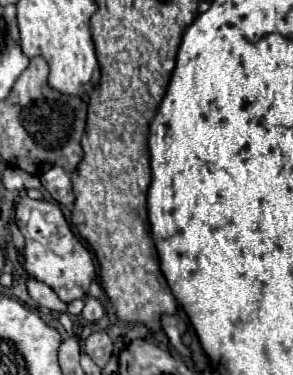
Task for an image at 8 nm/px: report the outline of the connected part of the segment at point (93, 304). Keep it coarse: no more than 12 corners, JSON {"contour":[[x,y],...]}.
{"contour":[[86,297],[82,317],[94,323],[104,315],[100,301]]}

